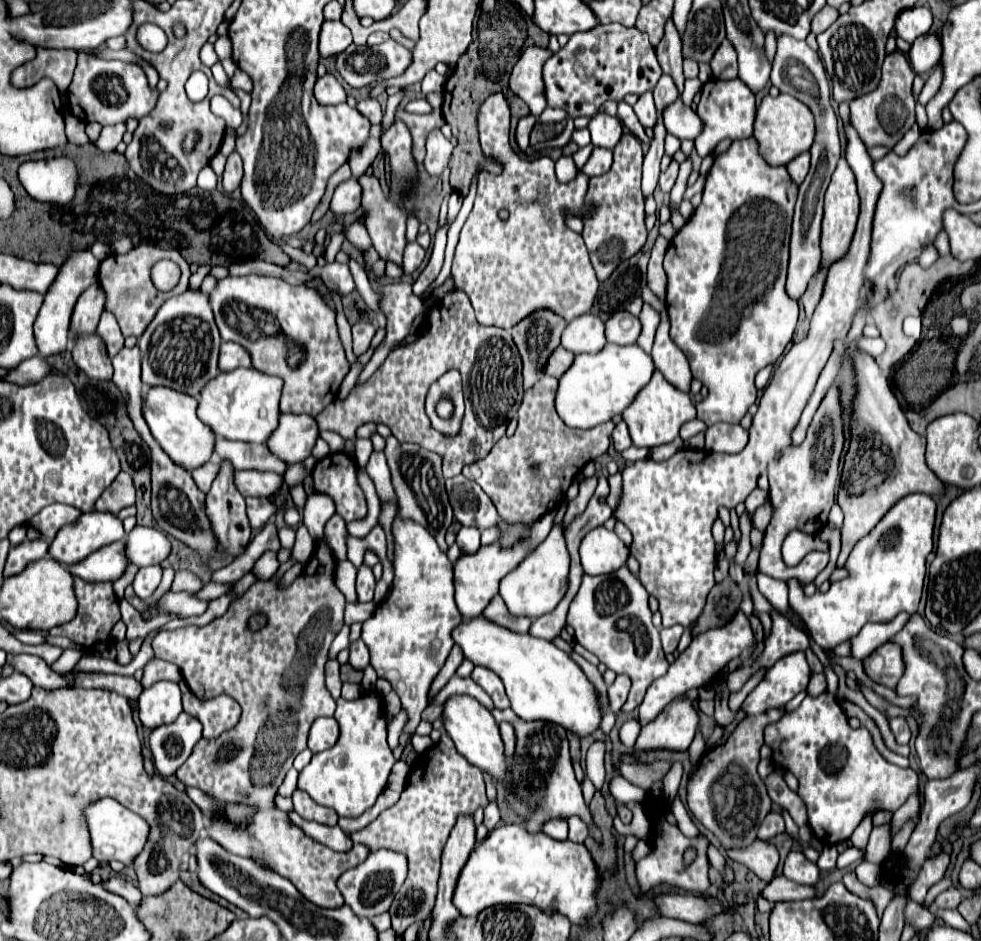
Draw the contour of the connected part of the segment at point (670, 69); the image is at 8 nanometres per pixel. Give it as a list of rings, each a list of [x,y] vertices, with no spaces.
[[[670,21],[670,25],[666,25],[664,39],[656,47],[656,55],[658,55],[658,61],[662,65],[662,71],[668,73],[674,79],[678,91],[682,93],[684,75],[682,75],[682,53],[680,53],[680,49],[682,49],[680,47],[680,35],[678,35],[676,27]]]

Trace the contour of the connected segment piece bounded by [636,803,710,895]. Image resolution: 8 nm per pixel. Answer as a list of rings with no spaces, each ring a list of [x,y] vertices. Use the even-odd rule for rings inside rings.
[[[654,803],[650,809],[654,811],[654,823],[660,827],[660,831],[652,831],[654,833],[654,841],[652,841],[652,853],[646,859],[640,859],[636,865],[636,875],[640,881],[640,889],[642,891],[650,891],[652,887],[656,887],[658,883],[668,883],[670,887],[678,887],[682,891],[688,893],[696,893],[696,895],[708,895],[708,887],[710,887],[710,879],[708,879],[708,857],[706,857],[706,847],[708,847],[708,839],[706,837],[696,837],[696,839],[688,839],[680,833],[680,829],[676,825],[668,825],[664,821],[664,813],[662,813],[662,805]],[[686,849],[696,849],[696,859],[692,865],[684,865],[684,851]]]

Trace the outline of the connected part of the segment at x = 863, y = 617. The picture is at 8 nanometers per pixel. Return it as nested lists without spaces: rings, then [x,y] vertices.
[[[912,493],[902,497],[890,507],[890,511],[878,521],[878,525],[854,545],[850,557],[844,563],[844,569],[848,569],[846,579],[832,583],[826,593],[814,593],[812,597],[808,597],[808,601],[790,601],[790,607],[806,623],[810,637],[822,649],[834,649],[838,643],[852,639],[866,623],[892,621],[900,611],[914,613],[918,609],[924,575],[926,575],[926,555],[934,547],[934,539],[932,539],[934,519],[936,519],[936,503],[932,501],[930,495]]]

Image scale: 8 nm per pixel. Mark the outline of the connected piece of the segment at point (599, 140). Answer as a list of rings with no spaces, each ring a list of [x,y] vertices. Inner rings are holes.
[[[596,113],[590,119],[590,135],[592,135],[592,145],[594,147],[604,147],[604,149],[614,149],[622,137],[622,123],[618,117],[610,117],[606,113]]]

